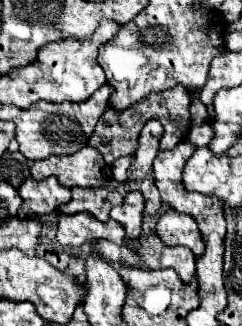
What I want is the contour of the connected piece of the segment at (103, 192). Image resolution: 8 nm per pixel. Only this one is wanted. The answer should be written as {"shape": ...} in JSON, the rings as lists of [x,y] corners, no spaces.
{"shape":[[[109,181],[107,187],[97,187],[97,189],[83,189],[83,187],[73,187],[71,189],[71,201],[59,207],[63,213],[81,213],[87,211],[99,221],[109,221],[109,211],[111,207],[123,203],[127,195],[127,189],[119,181]]]}

